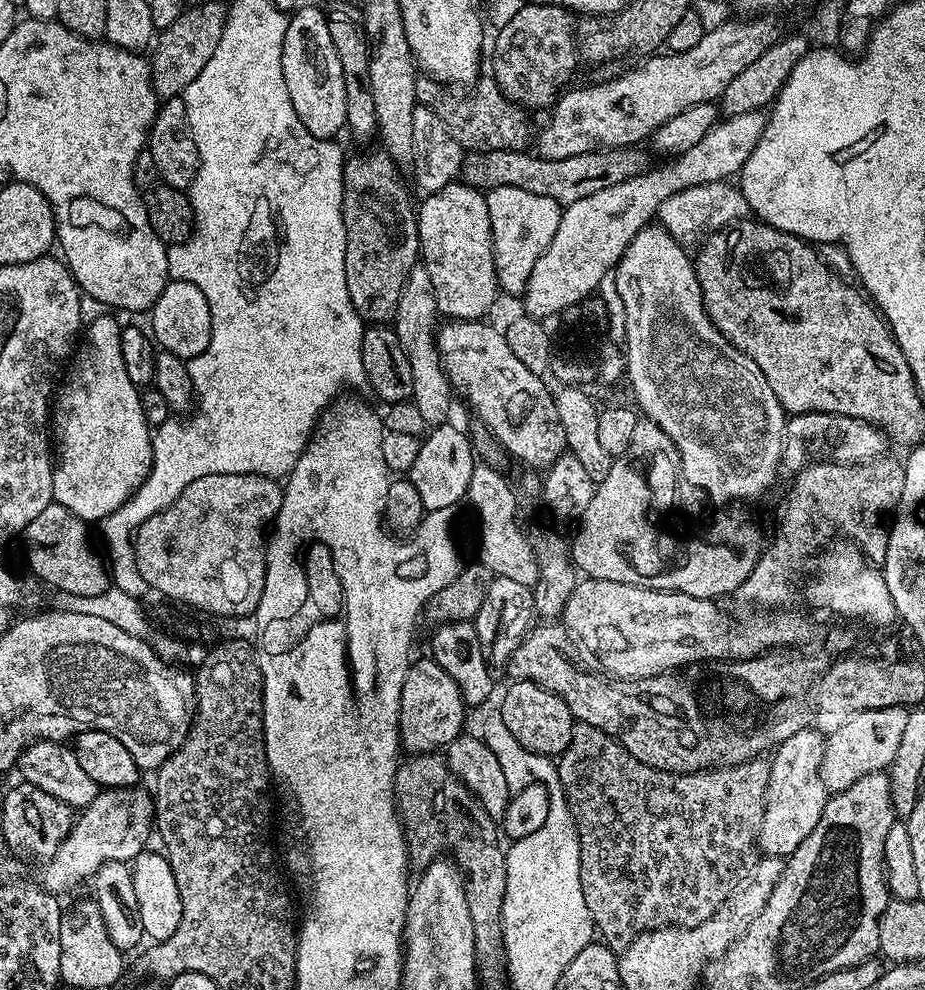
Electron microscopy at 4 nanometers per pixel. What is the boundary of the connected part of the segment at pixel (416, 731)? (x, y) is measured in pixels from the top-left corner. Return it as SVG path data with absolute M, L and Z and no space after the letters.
M425 658L411 665L402 682L400 699L400 738L405 753L435 752L454 742L465 731L466 705L458 690L458 682L438 666L438 662Z

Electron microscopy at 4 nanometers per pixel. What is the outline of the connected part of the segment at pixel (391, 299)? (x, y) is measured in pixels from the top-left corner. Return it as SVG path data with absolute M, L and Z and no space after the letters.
M383 150L377 152L356 152L347 157L344 161L344 185L342 186L342 218L346 226L346 290L350 290L350 302L354 310L360 315L360 319L373 324L388 324L393 319L398 310L398 298L402 298L402 286L406 286L406 278L410 270L420 260L420 239L418 238L418 226L416 217L418 215L417 205L412 204L412 196L408 193L408 188L404 185L404 180L400 177L401 169L392 161L390 154Z

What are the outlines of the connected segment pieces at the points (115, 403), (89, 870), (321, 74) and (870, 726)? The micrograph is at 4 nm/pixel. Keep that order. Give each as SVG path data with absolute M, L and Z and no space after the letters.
M100 316L92 325L85 327L82 332L82 339L67 365L68 377L64 380L64 385L59 385L58 391L54 396L54 403L50 408L50 432L54 437L55 447L58 449L58 463L52 469L52 499L55 503L66 506L79 520L85 522L102 522L114 510L118 510L130 499L131 496L140 489L149 470L152 469L152 433L146 414L144 413L144 401L141 389L134 382L130 382L130 374L126 374L126 362L122 362L122 338L120 330L122 324L112 316Z
M140 786L102 790L94 802L75 817L70 834L62 842L52 859L43 865L43 887L53 894L68 892L75 884L96 875L104 864L115 860L135 861L145 851L144 843L154 832L154 800Z
M300 6L291 13L286 38L282 42L282 74L286 78L286 90L290 94L290 102L294 102L294 110L298 114L298 118L302 118L302 126L306 126L306 130L310 130L310 134L314 134L323 140L339 137L339 132L343 133L346 128L346 82L342 82L342 62L338 62L338 50L334 50L334 42L330 39L328 18L321 9L319 12L316 8L303 8L303 6Z
M904 706L862 710L851 716L846 726L838 726L838 730L827 733L820 776L824 779L829 793L846 790L858 778L866 778L866 774L885 771L902 742L907 717L908 708Z

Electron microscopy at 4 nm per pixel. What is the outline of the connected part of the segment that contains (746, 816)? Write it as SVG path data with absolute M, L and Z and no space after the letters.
M576 722L572 726L570 746L566 746L566 750L558 757L558 771L560 787L564 790L564 799L568 801L580 839L582 894L586 898L586 906L590 906L592 922L599 939L617 954L624 952L626 946L630 946L630 942L634 942L636 935L641 932L650 932L654 928L665 926L693 928L706 922L706 918L714 915L720 903L740 885L741 879L757 863L756 835L760 833L762 826L762 814L768 801L766 790L770 782L770 764L767 759L747 760L729 768L708 768L705 772L663 772L638 762L638 758L631 756L617 740L613 740L602 730Z

